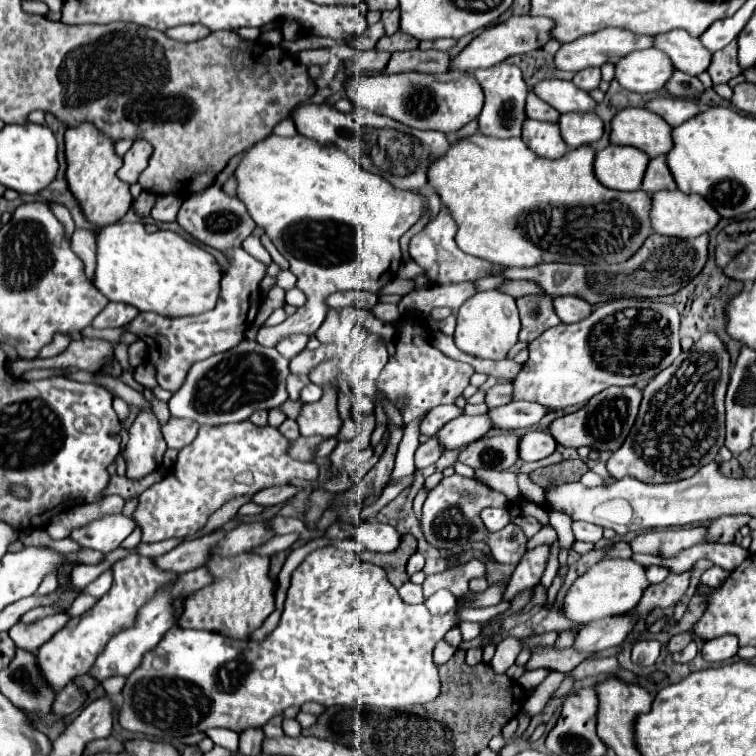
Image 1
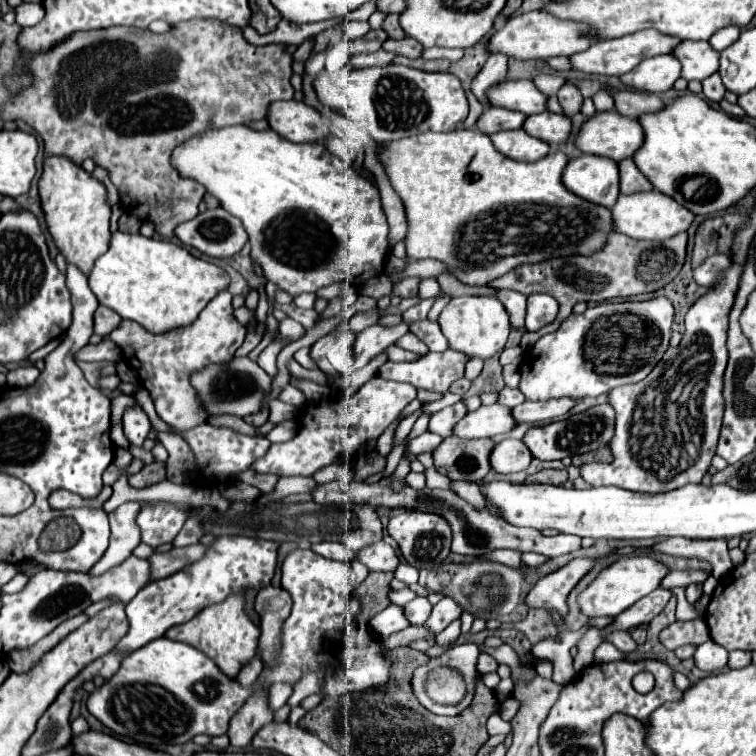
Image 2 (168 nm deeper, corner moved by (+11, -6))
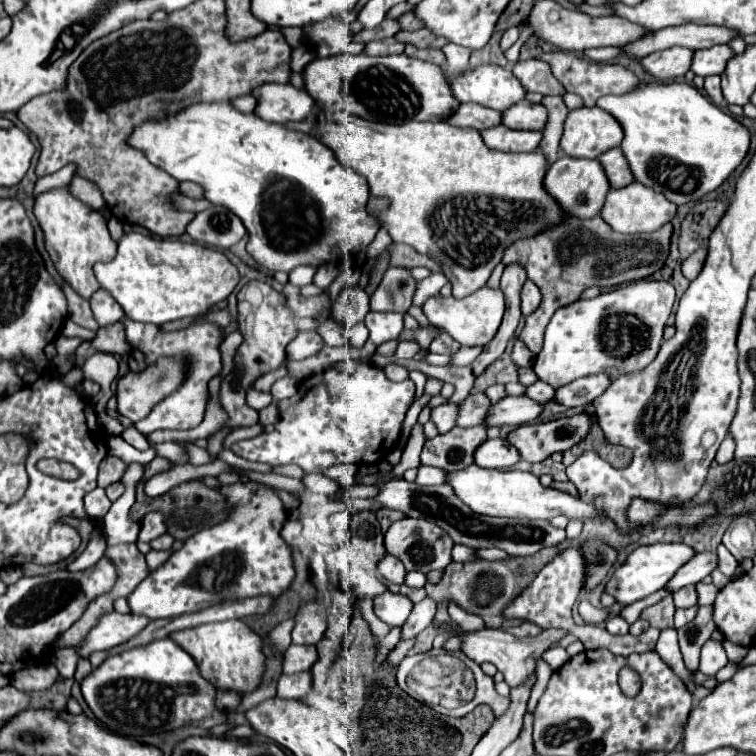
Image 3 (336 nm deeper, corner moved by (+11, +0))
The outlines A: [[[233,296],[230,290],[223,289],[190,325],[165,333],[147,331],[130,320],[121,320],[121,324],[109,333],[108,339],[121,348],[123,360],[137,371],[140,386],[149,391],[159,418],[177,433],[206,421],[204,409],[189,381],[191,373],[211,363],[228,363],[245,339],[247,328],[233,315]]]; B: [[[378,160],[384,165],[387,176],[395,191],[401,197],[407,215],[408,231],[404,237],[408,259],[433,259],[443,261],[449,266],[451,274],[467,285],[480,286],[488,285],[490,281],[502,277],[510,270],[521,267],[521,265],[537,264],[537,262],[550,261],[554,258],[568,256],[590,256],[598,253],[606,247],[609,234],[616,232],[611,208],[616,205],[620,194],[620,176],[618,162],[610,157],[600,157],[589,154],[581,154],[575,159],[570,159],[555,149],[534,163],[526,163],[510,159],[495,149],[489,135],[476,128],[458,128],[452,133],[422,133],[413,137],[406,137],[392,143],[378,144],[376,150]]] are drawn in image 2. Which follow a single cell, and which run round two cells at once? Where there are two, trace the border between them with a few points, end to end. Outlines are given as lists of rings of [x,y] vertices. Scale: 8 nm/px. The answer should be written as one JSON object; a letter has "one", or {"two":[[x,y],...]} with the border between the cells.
{"A":"one","B":{"two":[[570,160],[563,170],[564,185],[582,198],[610,208]]}}

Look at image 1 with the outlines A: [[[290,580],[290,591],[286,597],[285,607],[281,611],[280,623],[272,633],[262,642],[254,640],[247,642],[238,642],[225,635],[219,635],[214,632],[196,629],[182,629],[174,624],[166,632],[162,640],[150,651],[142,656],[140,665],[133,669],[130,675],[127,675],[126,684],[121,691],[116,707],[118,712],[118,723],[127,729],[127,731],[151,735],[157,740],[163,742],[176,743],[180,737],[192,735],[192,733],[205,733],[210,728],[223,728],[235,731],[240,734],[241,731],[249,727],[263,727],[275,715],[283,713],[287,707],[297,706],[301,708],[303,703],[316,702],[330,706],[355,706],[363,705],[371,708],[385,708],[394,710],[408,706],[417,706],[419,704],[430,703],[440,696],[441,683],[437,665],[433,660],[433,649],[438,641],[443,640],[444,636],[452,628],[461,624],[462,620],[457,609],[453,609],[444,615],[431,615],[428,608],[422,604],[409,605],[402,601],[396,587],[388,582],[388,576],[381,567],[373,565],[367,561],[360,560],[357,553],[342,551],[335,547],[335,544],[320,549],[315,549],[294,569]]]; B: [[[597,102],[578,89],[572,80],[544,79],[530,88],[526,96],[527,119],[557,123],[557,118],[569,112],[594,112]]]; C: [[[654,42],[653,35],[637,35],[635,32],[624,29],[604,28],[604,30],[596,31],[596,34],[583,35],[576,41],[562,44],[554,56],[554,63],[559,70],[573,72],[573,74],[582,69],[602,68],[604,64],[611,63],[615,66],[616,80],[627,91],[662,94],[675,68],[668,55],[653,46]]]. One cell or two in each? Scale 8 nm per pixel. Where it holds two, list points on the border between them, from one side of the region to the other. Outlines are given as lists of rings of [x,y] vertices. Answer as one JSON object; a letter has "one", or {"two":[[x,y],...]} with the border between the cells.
{"A":"one","B":{"two":[[530,91],[546,102],[561,113]]},"C":{"two":[[652,46],[646,49],[633,50],[615,66]]}}

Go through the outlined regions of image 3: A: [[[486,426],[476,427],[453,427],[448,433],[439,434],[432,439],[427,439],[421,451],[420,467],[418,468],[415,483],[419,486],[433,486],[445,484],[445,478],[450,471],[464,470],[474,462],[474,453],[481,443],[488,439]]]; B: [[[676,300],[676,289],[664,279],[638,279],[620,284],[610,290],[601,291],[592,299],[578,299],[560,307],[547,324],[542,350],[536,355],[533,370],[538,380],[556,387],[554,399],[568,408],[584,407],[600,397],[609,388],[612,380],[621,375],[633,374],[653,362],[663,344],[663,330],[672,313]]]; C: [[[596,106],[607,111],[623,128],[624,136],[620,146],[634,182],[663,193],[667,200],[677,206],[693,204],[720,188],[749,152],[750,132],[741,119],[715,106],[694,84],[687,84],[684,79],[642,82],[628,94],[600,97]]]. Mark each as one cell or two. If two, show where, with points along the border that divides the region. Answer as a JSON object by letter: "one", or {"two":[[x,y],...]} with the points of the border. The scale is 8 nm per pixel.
{"A":{"two":[[420,465],[426,464],[447,472]]},"B":{"two":[[612,379],[606,372],[602,371],[576,378],[556,388]]},"C":"one"}

